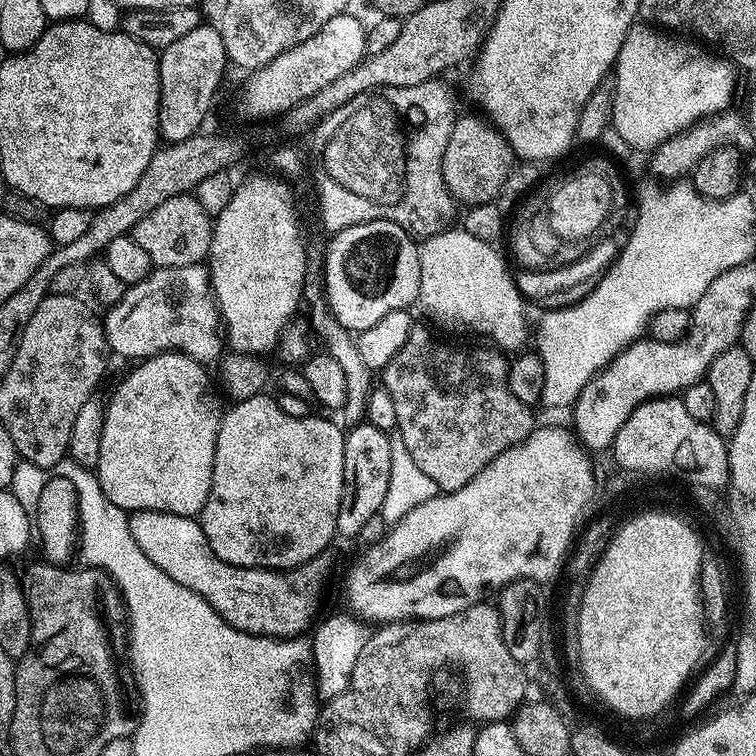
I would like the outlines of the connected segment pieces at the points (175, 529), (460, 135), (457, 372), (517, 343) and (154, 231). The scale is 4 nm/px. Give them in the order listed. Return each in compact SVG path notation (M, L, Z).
M143 509L129 517L129 526L139 548L159 569L169 574L174 582L194 590L239 632L248 632L251 636L296 638L307 633L317 619L320 591L328 576L327 555L321 554L298 568L287 570L243 568L222 562L213 554L195 517Z
M479 115L464 116L455 121L450 130L450 142L446 142L446 154L442 154L442 178L448 187L448 192L452 195L453 201L464 203L464 206L473 204L490 204L499 197L504 188L504 183L508 175L512 173L514 167L514 153L508 145L508 139L492 127L485 119Z
M413 326L409 330L406 340L402 342L402 348L394 354L394 358L390 358L390 362L382 369L382 376L384 376L383 391L388 392L391 401L394 402L394 411L398 414L398 422L396 423L398 438L404 443L406 450L410 450L410 458L414 458L416 465L436 483L436 487L441 493L462 490L462 486L466 486L466 482L470 482L494 458L498 458L498 454L502 454L515 444L520 444L538 424L538 420L532 417L533 409L524 404L522 398L518 398L514 394L514 390L510 388L508 381L509 357L504 357L507 355L499 347L488 347L492 348L463 348L460 344L447 344L446 341L432 336L430 329Z
M445 230L427 237L419 245L419 303L424 303L440 320L469 324L480 332L488 332L492 339L489 341L495 342L501 349L523 349L526 300L516 288L513 273L508 273L503 258L499 256L501 253L486 242L478 242L474 234L463 230L452 231Z
M195 195L166 198L162 206L154 206L146 218L134 225L131 238L150 254L153 265L162 268L177 268L198 264L209 259L208 251L212 245L213 217L199 205Z

